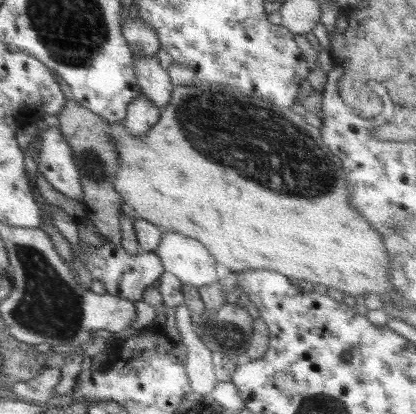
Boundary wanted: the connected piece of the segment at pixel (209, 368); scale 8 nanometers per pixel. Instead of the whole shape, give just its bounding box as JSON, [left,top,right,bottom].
[175,304,217,395]

